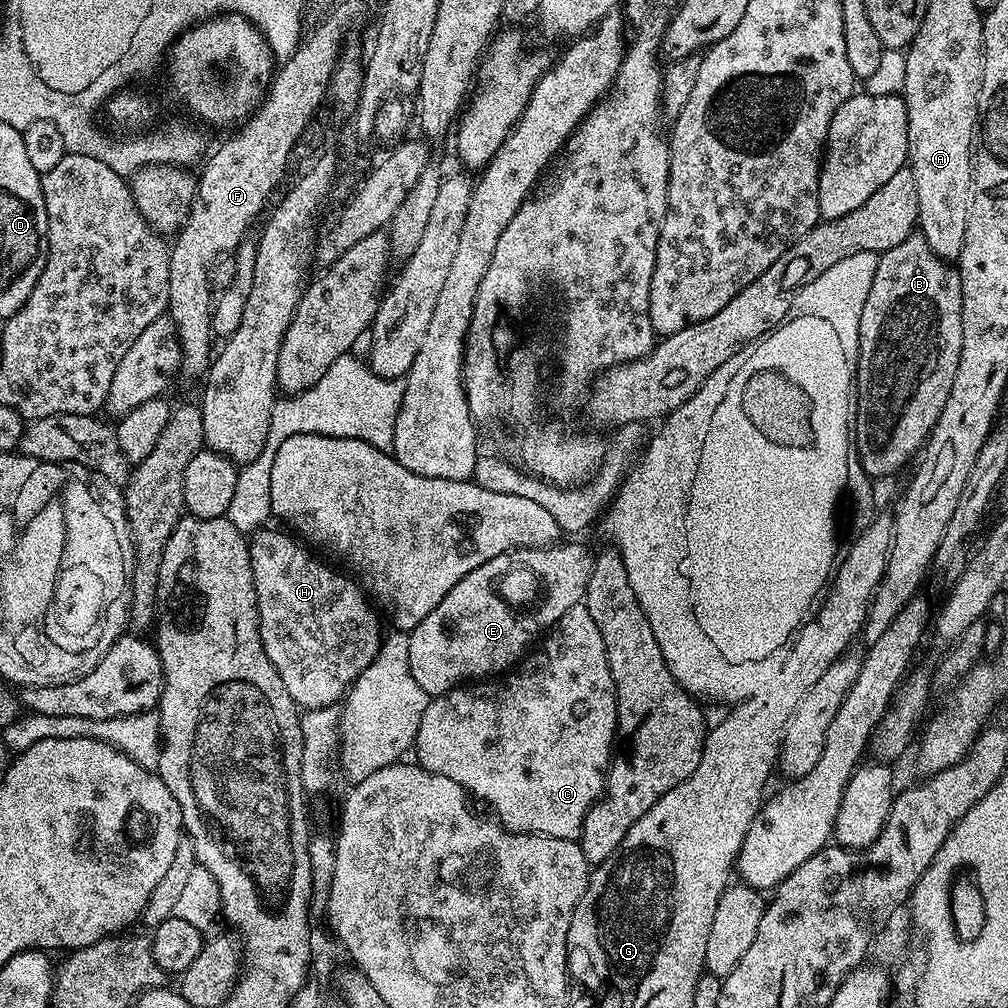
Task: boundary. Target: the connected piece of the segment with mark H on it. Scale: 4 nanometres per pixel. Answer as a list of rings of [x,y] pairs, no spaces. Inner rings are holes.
[[[261,527],[251,533],[248,546],[252,555],[252,573],[256,583],[260,637],[264,653],[278,672],[278,678],[282,678],[282,686],[286,686],[290,698],[297,706],[304,710],[331,708],[345,699],[352,683],[359,678],[362,670],[372,665],[380,652],[382,631],[380,632],[380,620],[376,617],[377,609],[355,579],[349,578],[343,571],[335,572],[322,561],[315,560],[307,552],[309,549],[287,531],[275,532],[268,527]]]

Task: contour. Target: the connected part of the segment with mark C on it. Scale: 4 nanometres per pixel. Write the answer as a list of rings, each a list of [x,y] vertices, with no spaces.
[[[581,602],[570,606],[570,610],[566,610],[566,614],[562,614],[562,618],[558,618],[554,627],[539,641],[538,647],[529,651],[523,657],[522,663],[513,667],[507,674],[489,679],[487,682],[472,682],[467,687],[461,686],[443,696],[429,699],[426,714],[422,714],[422,722],[418,726],[414,753],[416,752],[415,759],[421,768],[434,774],[442,774],[442,778],[454,778],[454,782],[461,784],[465,792],[475,799],[477,796],[482,803],[489,804],[493,812],[491,815],[507,832],[535,832],[537,836],[579,841],[582,822],[590,806],[605,795],[606,777],[614,755],[615,740],[616,691],[614,678],[610,674],[610,662],[606,658],[606,642],[602,642],[598,625],[594,623],[594,618],[590,618],[588,607]]]

